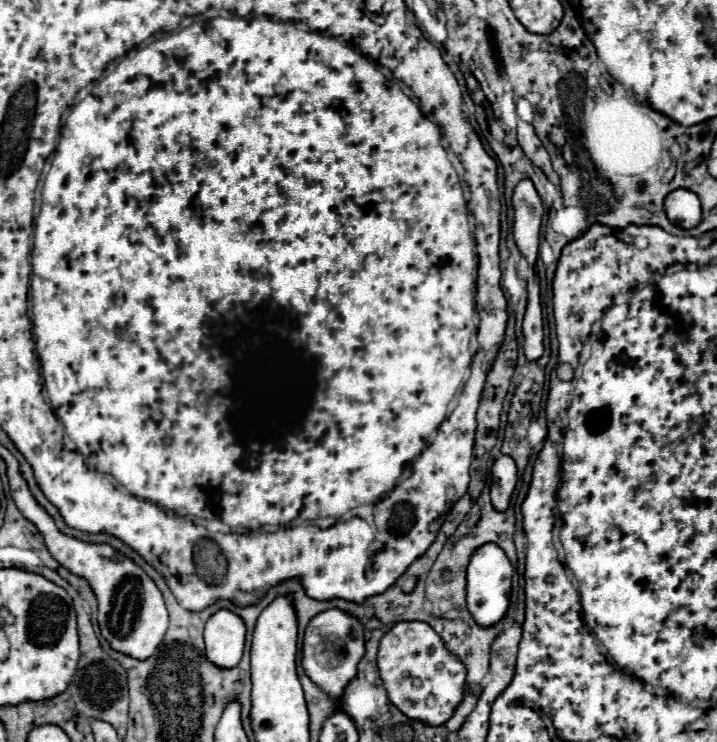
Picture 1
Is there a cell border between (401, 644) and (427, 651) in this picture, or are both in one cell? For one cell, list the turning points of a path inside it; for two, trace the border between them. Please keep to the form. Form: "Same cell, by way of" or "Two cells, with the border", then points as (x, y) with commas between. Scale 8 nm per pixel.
Same cell, by way of (414, 644)

